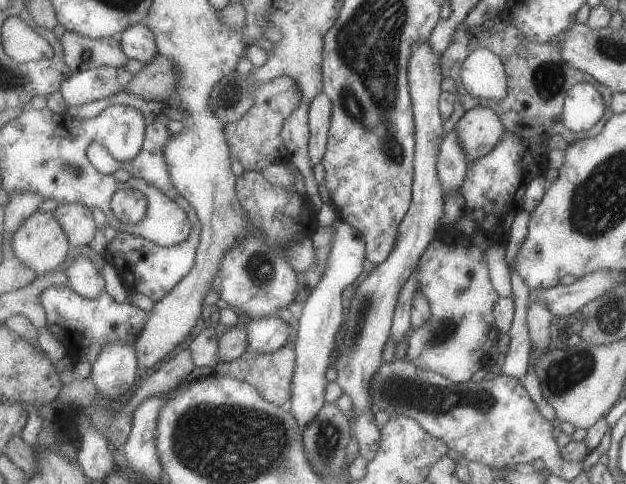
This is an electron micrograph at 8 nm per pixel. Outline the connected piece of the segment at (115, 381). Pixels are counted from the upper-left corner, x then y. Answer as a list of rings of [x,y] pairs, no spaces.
[[[113,342],[107,344],[92,366],[92,378],[101,399],[119,398],[142,374],[135,345]]]

